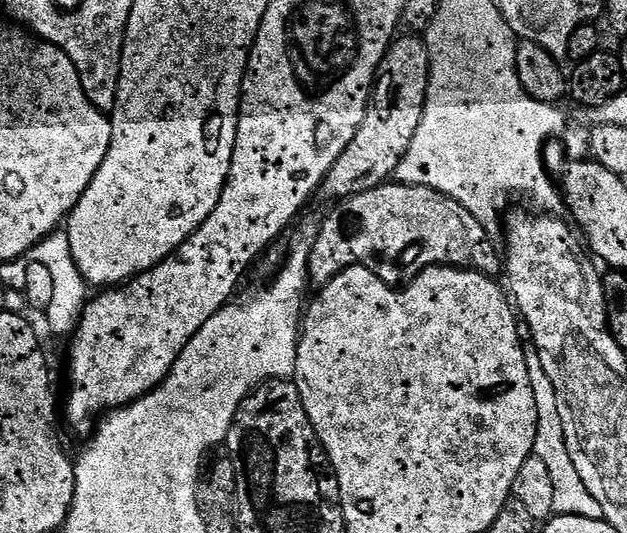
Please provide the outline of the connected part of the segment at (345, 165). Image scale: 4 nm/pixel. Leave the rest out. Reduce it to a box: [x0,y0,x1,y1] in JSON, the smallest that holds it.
[322,35,430,199]

